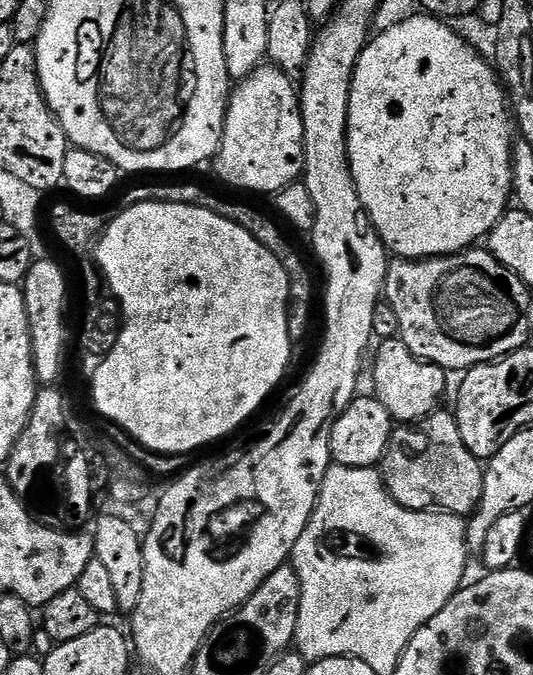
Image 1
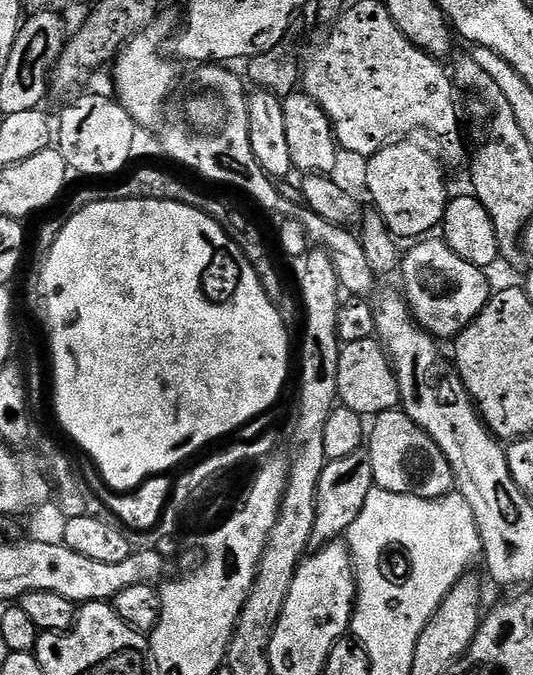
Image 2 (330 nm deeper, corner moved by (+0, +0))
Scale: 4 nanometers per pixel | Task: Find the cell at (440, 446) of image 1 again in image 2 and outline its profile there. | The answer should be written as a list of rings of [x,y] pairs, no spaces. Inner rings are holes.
[[[403,410],[384,412],[375,417],[366,451],[374,470],[374,485],[381,493],[393,496],[417,496],[427,500],[439,500],[453,491],[454,481],[450,462],[438,450],[438,446]]]

